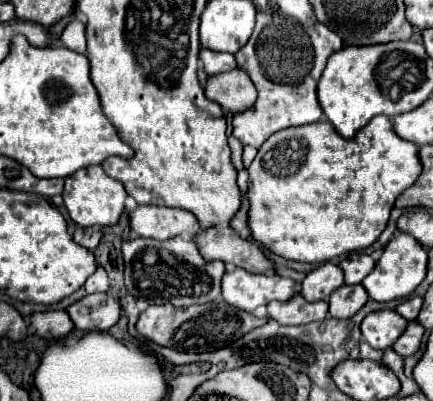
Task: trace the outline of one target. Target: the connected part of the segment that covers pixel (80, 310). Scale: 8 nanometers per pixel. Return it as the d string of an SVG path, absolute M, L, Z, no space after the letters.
M88 294L66 308L70 320L78 330L108 330L120 318L120 304L108 294Z

